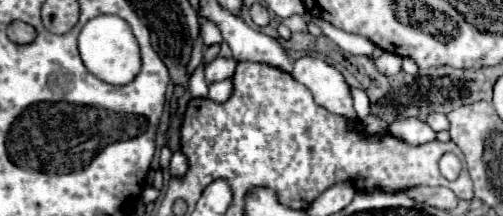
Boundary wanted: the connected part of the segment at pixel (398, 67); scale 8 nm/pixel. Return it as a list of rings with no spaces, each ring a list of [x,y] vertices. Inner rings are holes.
[[[384,51],[382,57],[374,59],[374,65],[376,65],[376,69],[378,69],[382,75],[396,75],[396,73],[402,71],[402,57]]]

